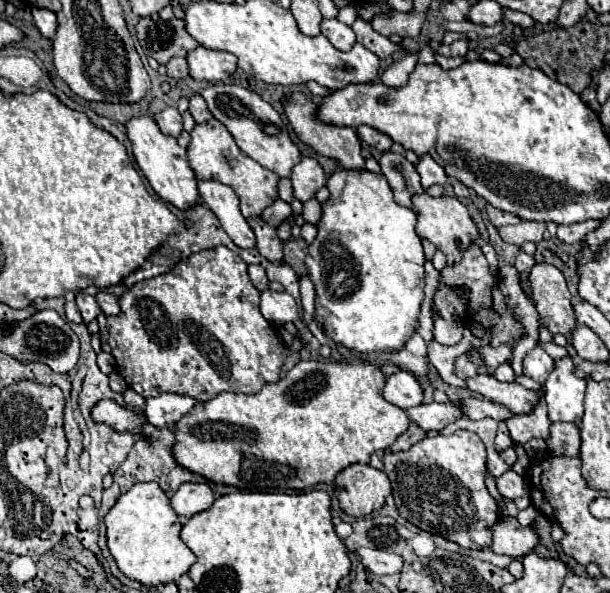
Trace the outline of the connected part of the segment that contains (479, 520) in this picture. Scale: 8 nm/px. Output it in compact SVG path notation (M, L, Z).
M456 430L450 436L424 438L406 452L386 450L382 462L402 518L420 530L444 536L464 548L490 546L490 526L498 522L500 512L484 484L486 448L478 434Z

